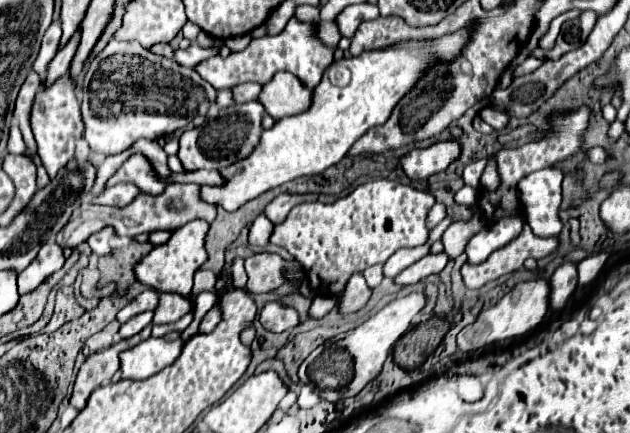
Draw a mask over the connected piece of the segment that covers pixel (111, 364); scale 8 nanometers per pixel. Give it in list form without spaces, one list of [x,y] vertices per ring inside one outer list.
[[[124,340],[86,358],[86,362],[82,364],[82,368],[80,368],[78,376],[76,376],[74,392],[72,392],[72,398],[70,398],[70,404],[72,404],[78,412],[86,406],[88,396],[90,396],[98,386],[102,386],[104,382],[110,382],[110,380],[112,380],[112,376],[114,376],[116,370],[120,368],[118,354],[120,354],[122,350],[124,350]]]

